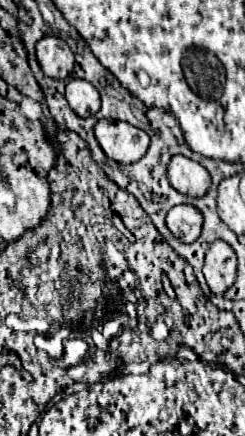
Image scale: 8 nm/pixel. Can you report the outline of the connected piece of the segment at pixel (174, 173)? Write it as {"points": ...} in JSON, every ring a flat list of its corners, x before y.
{"points":[[174,156,170,160,168,180,180,194,186,194,192,198,202,198,210,188,208,170,184,156]]}

